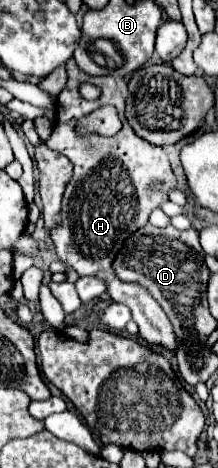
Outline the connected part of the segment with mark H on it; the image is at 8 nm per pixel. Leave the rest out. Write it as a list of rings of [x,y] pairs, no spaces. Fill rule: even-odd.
[[[74,59],[66,63],[66,71],[68,83],[58,95],[54,131],[46,141],[52,151],[62,153],[74,165],[74,177],[68,183],[62,199],[62,225],[52,231],[56,255],[78,275],[102,277],[108,283],[112,301],[124,303],[132,309],[132,319],[140,327],[140,337],[148,345],[162,345],[168,351],[176,351],[178,341],[172,323],[162,307],[142,285],[120,281],[112,269],[112,261],[118,249],[124,245],[126,237],[146,225],[152,209],[160,207],[162,201],[168,199],[168,191],[176,187],[176,177],[170,169],[170,161],[160,147],[142,141],[142,137],[138,137],[134,129],[130,129],[124,117],[124,95],[120,93],[114,77],[90,77],[78,69]],[[84,81],[94,83],[102,89],[102,97],[98,101],[86,101],[80,97],[78,85]],[[100,105],[116,105],[122,129],[112,137],[102,137],[98,133],[78,135],[76,125],[82,117],[86,117],[86,109],[98,109]]]

